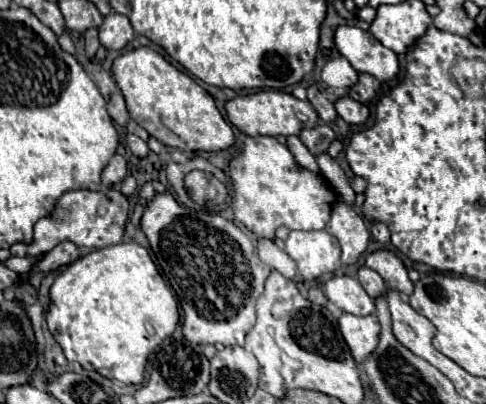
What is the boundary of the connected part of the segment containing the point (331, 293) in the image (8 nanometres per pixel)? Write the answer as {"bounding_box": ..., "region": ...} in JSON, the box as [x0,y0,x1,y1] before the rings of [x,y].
{"bounding_box":[324,275,374,315],"region":[[[348,275],[330,277],[324,283],[324,295],[342,311],[352,315],[372,315],[374,299],[364,291],[358,279]]]}

